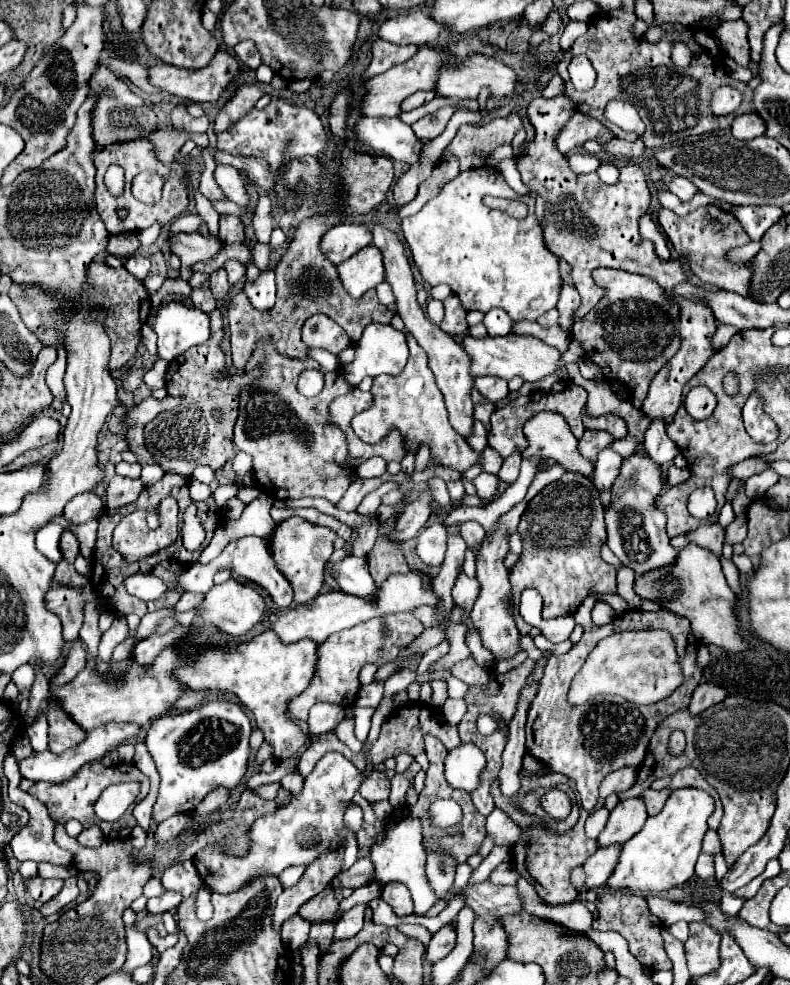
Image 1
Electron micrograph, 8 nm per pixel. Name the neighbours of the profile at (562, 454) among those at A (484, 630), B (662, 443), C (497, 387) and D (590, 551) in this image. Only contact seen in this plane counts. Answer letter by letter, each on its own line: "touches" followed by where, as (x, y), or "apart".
A: touches (561, 466)
B: apart
C: apart
D: touches (580, 472)

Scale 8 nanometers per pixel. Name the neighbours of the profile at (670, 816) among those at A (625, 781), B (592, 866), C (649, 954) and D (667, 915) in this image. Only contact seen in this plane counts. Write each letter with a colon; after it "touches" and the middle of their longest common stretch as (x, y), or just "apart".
A: apart
B: touches (616, 864)
C: touches (627, 890)
D: touches (654, 892)

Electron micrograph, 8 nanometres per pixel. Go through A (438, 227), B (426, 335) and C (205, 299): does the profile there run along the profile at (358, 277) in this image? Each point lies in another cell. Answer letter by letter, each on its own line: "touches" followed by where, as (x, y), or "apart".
A: apart
B: touches (382, 258)
C: apart

